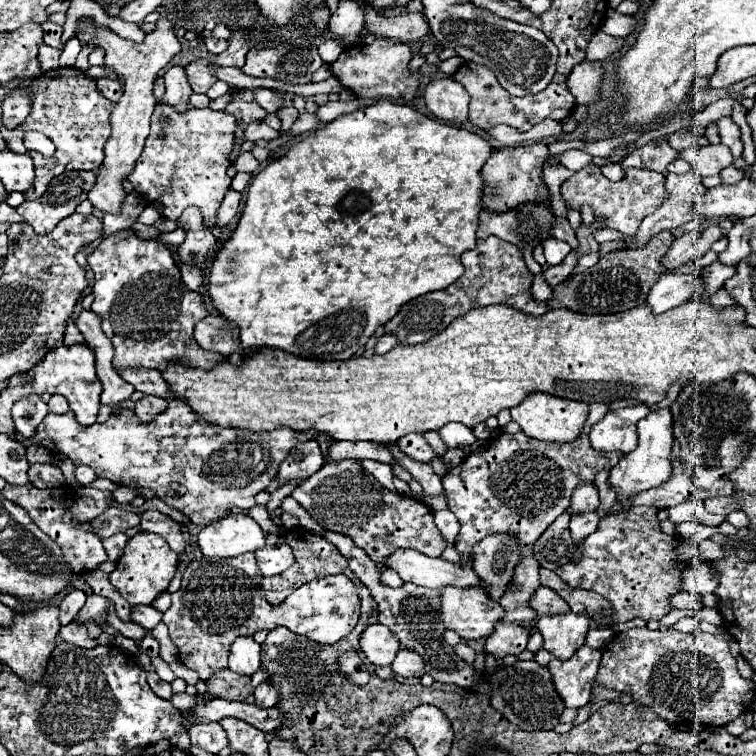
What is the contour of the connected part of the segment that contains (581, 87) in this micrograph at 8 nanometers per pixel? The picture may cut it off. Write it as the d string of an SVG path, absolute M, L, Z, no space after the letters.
M581 62L567 78L567 88L575 96L577 104L593 104L599 96L601 64L599 62Z

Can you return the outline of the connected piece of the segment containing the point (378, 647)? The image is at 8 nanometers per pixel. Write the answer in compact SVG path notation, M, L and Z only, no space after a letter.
M369 624L359 636L359 650L375 666L389 666L401 648L397 638L383 624Z

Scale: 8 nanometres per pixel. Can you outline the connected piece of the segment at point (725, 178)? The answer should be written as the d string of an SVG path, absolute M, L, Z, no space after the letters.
M733 166L723 168L719 176L721 176L721 182L723 182L723 184L737 184L737 182L743 180L743 172L737 170L737 168L733 168Z

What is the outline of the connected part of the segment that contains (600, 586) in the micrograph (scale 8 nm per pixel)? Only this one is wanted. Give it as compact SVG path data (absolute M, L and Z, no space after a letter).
M629 508L603 516L597 530L579 544L581 558L565 564L557 574L571 588L593 590L609 600L615 622L627 622L631 618L661 620L671 610L669 596L681 588L681 572L675 568L675 542L677 538L661 532L657 508Z

